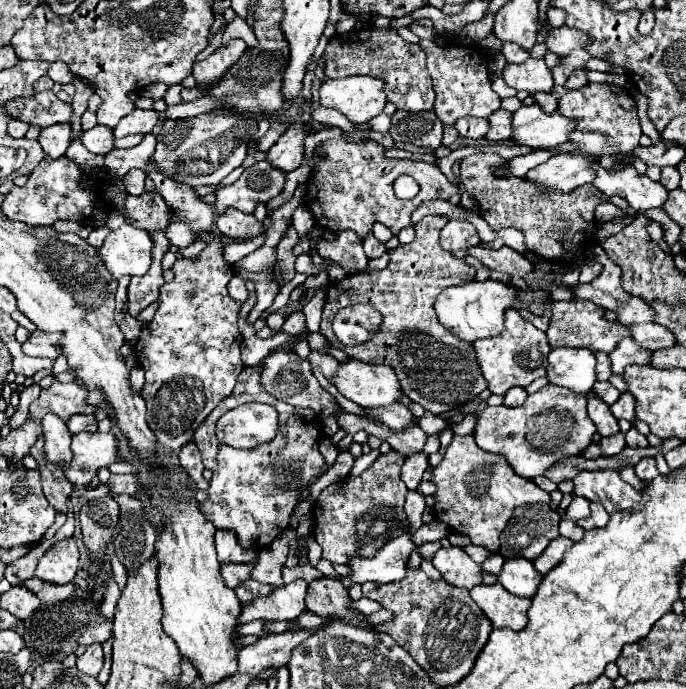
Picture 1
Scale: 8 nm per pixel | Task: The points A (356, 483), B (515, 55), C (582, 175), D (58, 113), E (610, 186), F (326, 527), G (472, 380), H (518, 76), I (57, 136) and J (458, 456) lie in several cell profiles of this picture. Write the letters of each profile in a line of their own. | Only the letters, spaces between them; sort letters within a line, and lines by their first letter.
A F
B
C
D
E
G
H
I
J

